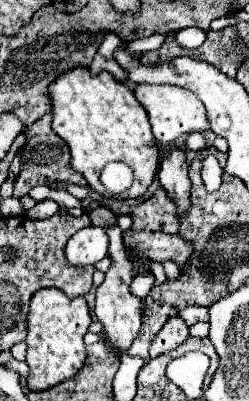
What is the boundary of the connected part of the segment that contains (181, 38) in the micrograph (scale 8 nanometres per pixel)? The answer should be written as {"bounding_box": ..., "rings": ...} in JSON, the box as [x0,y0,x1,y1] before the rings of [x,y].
{"bounding_box":[175,27,204,49],"rings":[[[189,27],[175,34],[175,40],[179,45],[188,49],[196,49],[201,46],[204,40],[204,31],[199,28]]]}

